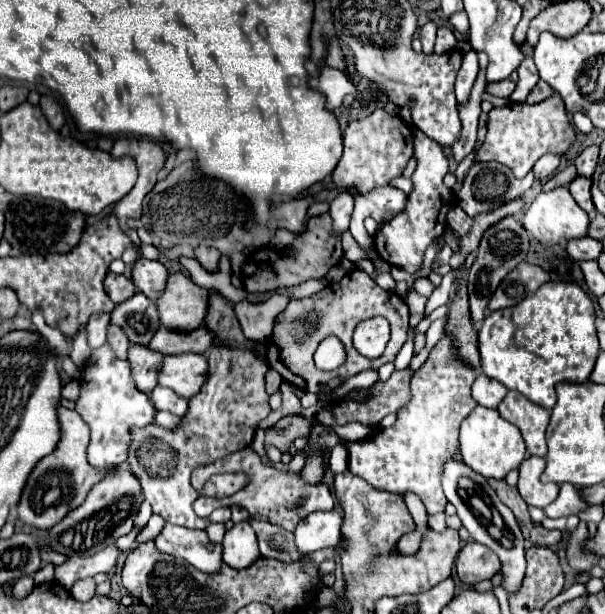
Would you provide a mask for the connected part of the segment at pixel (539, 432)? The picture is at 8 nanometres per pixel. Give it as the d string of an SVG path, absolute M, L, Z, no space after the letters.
M507 392L507 396L499 404L499 414L515 424L523 440L527 444L527 452L533 456L545 456L547 454L547 442L545 442L545 428L549 424L549 410L539 408L529 398L525 398L519 392Z

